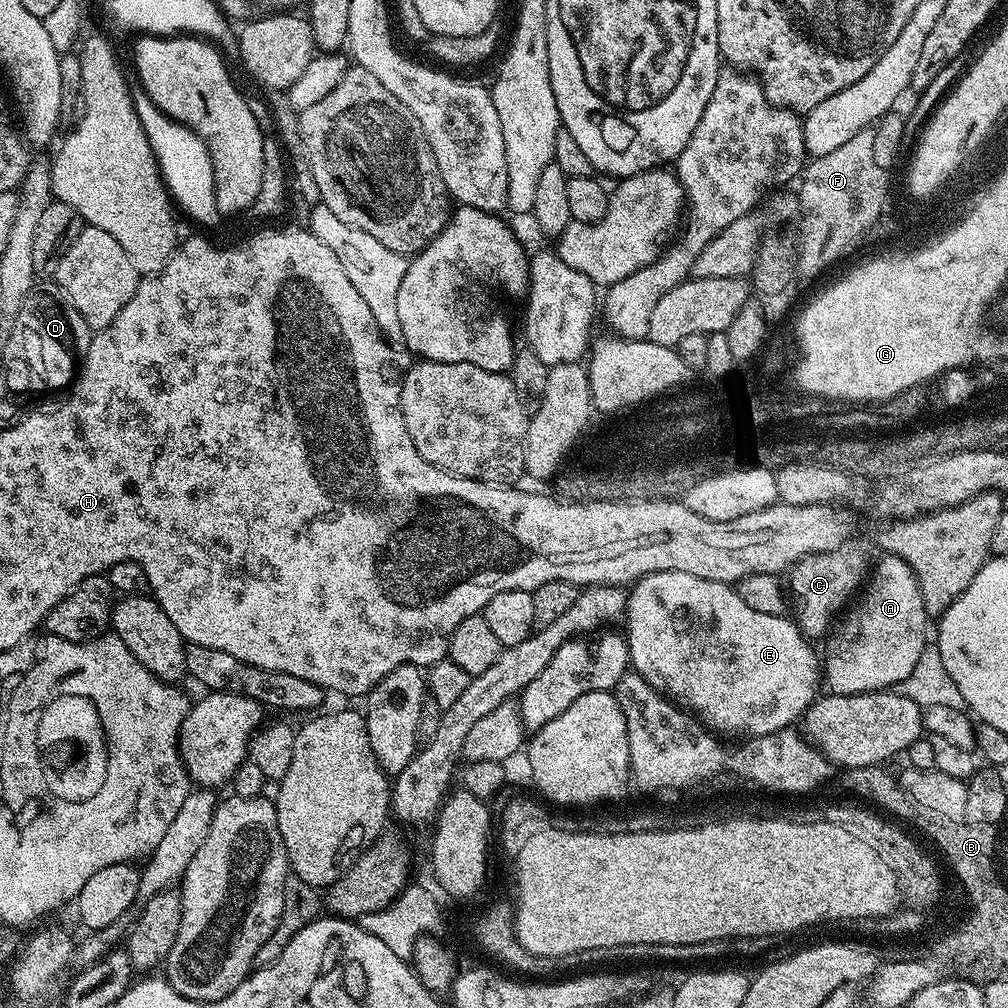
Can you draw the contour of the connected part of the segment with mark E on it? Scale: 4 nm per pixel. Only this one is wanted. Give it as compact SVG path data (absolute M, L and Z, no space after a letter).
M651 572L648 576L641 576L639 580L631 585L626 596L626 621L628 620L628 659L631 667L654 690L658 690L663 696L680 705L691 715L695 716L705 728L716 734L742 734L741 736L768 736L770 733L780 732L782 729L791 727L803 717L805 710L817 697L818 686L822 680L822 664L819 655L809 645L809 639L800 630L799 625L789 617L759 613L754 610L729 584L714 582L706 578L698 578L694 574L682 574L681 572Z

